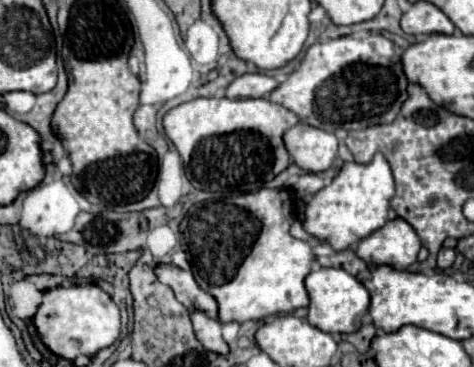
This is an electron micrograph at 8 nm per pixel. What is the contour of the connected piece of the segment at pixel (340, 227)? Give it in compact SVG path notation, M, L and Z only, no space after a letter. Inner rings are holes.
M375 154L369 164L349 162L341 168L335 180L319 190L307 204L303 228L319 240L331 244L335 250L355 248L363 238L387 224L391 200L395 196L395 182L391 168L383 154Z

